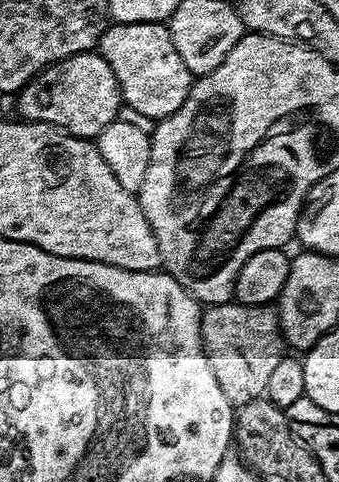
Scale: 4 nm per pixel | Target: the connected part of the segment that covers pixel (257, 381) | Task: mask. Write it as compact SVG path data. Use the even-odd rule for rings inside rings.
M233 300L207 305L202 311L202 347L230 402L243 404L263 397L271 373L284 356L277 309L273 305L241 306Z

